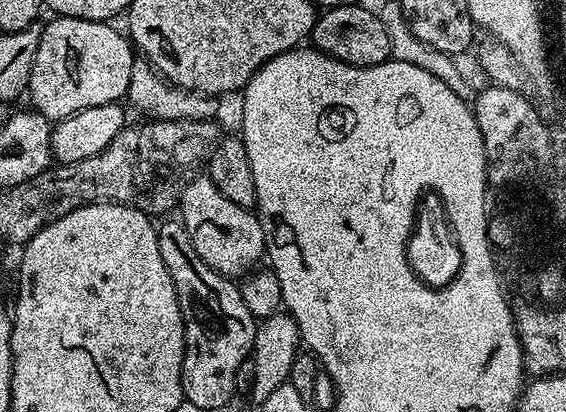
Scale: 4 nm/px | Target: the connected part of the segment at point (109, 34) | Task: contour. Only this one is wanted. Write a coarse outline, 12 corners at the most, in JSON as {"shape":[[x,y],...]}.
{"shape":[[103,21],[44,22],[27,97],[56,123],[128,94],[135,49]]}

